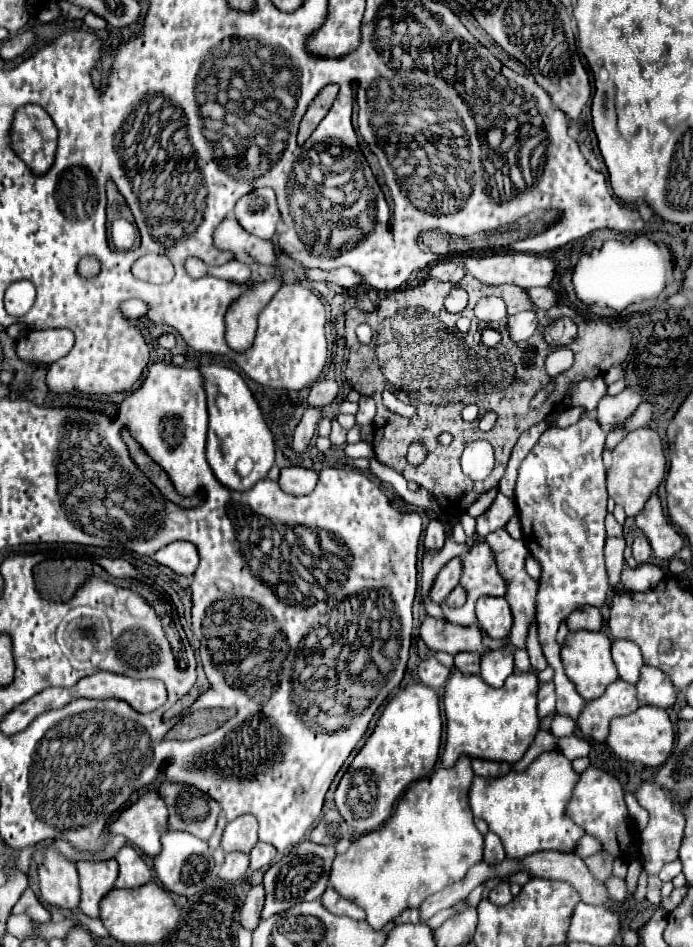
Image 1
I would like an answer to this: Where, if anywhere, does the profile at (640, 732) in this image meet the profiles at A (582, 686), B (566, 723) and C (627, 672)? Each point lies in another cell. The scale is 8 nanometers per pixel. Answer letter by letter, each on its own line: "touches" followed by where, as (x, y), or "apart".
A: apart
B: apart
C: apart

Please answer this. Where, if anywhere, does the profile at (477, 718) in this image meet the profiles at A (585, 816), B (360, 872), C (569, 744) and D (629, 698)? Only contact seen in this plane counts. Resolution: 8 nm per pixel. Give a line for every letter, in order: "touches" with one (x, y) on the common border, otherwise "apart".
A: apart
B: touches (456, 760)
C: apart
D: apart

